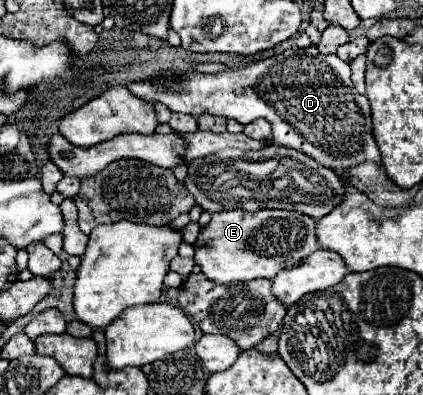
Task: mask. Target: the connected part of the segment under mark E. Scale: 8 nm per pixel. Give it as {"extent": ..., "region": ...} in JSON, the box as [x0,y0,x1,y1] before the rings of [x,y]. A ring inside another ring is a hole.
{"extent":[194,210,316,284],"region":[[[228,210],[212,214],[212,220],[200,230],[194,262],[214,284],[250,282],[256,278],[272,280],[280,270],[300,264],[316,252],[316,222],[310,216],[290,210]]]}

